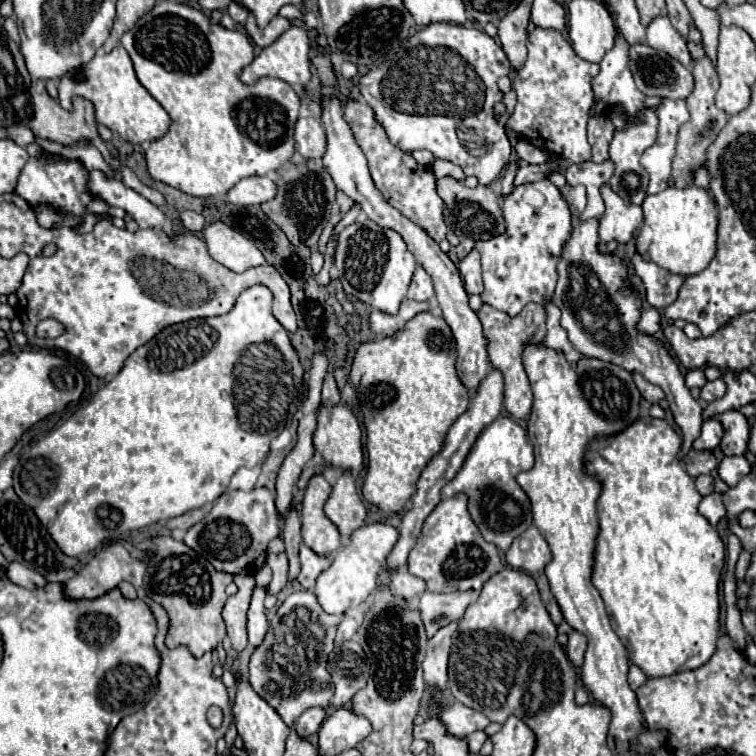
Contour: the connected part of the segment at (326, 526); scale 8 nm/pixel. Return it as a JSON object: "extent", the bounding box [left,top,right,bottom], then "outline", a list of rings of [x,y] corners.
{"extent":[302,475,342,555],"outline":[[[316,475],[310,479],[302,501],[302,539],[316,555],[332,555],[342,545],[338,527],[326,519],[322,509],[330,489],[324,477]]]}

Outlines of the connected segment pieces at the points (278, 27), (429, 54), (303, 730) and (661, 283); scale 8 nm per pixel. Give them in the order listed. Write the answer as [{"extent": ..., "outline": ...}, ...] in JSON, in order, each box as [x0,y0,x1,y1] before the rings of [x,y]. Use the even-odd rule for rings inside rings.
[{"extent":[244,13,290,47],"outline":[[[248,13],[248,21],[246,21],[244,27],[246,27],[250,39],[252,39],[258,47],[268,47],[268,45],[272,45],[272,43],[290,27],[290,21],[288,21],[286,17],[276,15],[264,29],[260,29],[260,27],[256,25],[254,15]]]},{"extent":[358,23,512,185],"outline":[[[432,23],[418,31],[416,35],[412,35],[398,55],[384,61],[376,69],[370,69],[360,79],[358,89],[364,101],[374,109],[376,121],[380,121],[380,125],[386,129],[386,135],[394,145],[398,145],[404,151],[426,149],[434,155],[434,159],[446,159],[450,163],[456,163],[464,169],[466,175],[474,175],[478,183],[490,185],[494,179],[502,175],[506,163],[510,161],[512,151],[508,135],[504,127],[496,121],[492,109],[496,101],[502,101],[502,93],[498,91],[496,83],[500,77],[508,75],[508,71],[510,71],[508,57],[494,37],[486,35],[484,31],[456,23]],[[456,111],[464,111],[464,119]],[[472,133],[480,137],[478,145],[486,149],[486,153],[480,157],[472,157],[466,147],[470,143],[468,137]]]},{"extent":[294,709,326,739],"outline":[[[308,709],[308,711],[304,711],[300,715],[300,719],[296,721],[296,727],[294,729],[296,729],[296,733],[300,737],[308,739],[310,735],[314,735],[320,729],[324,717],[326,717],[326,711],[324,709]]]},{"extent":[630,253,686,309],"outline":[[[634,253],[630,263],[632,263],[636,275],[644,283],[648,305],[652,305],[656,309],[664,309],[664,305],[670,305],[672,301],[676,301],[676,293],[680,291],[680,285],[686,279],[684,275],[672,273],[652,261],[646,261],[646,259],[642,259],[640,253]]]}]

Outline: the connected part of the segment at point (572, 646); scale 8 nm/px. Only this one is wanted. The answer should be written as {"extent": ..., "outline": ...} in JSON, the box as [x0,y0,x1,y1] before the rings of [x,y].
{"extent":[566,631,586,667],"outline":[[[572,631],[572,633],[568,635],[568,645],[566,645],[566,655],[568,655],[568,659],[570,659],[576,667],[580,667],[582,661],[584,661],[584,653],[586,653],[586,637],[584,637],[582,633],[578,633],[578,631]]]}

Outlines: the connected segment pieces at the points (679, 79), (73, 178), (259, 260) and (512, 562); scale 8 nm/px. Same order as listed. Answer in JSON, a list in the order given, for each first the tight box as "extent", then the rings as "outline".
[{"extent":[630,45,692,99],"outline":[[[648,45],[630,47],[630,69],[638,89],[646,95],[686,99],[692,93],[692,71]]]},{"extent":[16,155,94,217],"outline":[[[52,155],[30,157],[26,167],[20,173],[16,193],[32,207],[48,205],[54,211],[60,211],[66,217],[82,217],[94,195],[88,189],[88,169],[80,159],[60,159]]]},{"extent":[204,221,266,273],"outline":[[[216,221],[206,227],[204,241],[208,245],[210,257],[234,273],[242,273],[250,267],[266,263],[264,255],[250,239],[246,239],[236,229],[224,225],[222,221]]]},{"extent":[506,525,552,573],"outline":[[[530,525],[520,537],[516,537],[506,551],[506,563],[514,569],[522,569],[528,573],[542,571],[550,557],[552,555],[548,543],[534,525]]]}]

